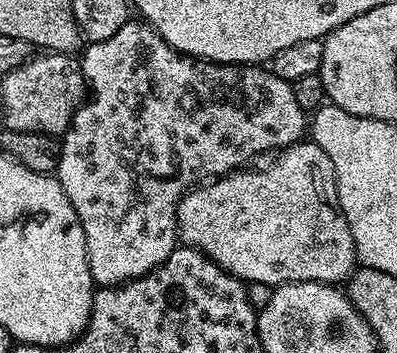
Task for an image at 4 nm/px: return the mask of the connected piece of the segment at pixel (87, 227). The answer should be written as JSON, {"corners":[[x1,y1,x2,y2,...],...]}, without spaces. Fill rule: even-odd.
{"corners":[[136,18,129,19,128,23,122,26,122,30,117,30,111,38,88,44,83,49,79,62,90,95,77,108,59,141,60,160,56,163,54,175,60,181,66,198,70,198,82,222,82,230,86,234,86,254,90,262,90,274,93,281,100,286,115,286,125,284,128,280,136,280,139,276,145,276,150,270,154,270,162,262,166,262,166,258,170,258,170,254,178,246,176,207,190,189,251,165,255,161,252,159,262,155,263,152,276,154,292,144,301,143,303,136,300,135,303,132,305,135,306,132,306,113,302,110,302,106,298,106,298,98,294,98,294,90,289,81,278,78,264,66,215,64,209,60,184,56,167,44,149,24]]}

